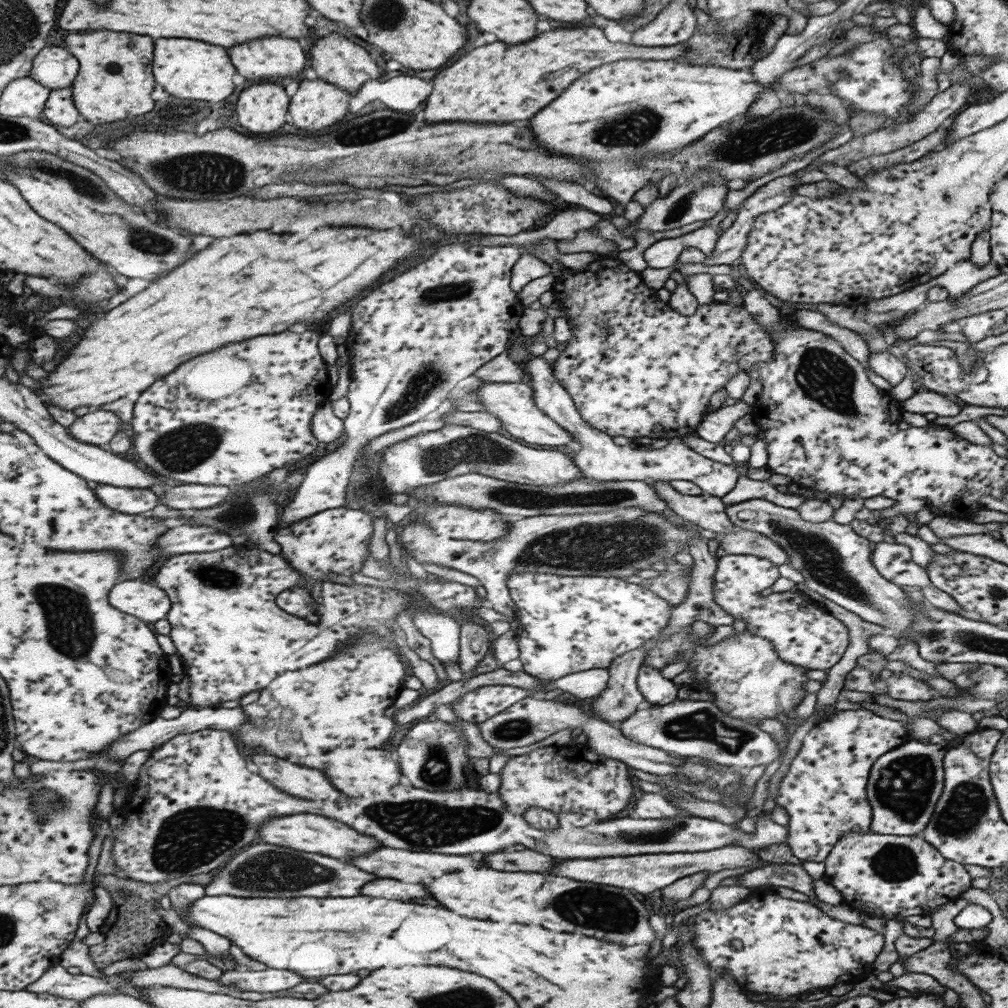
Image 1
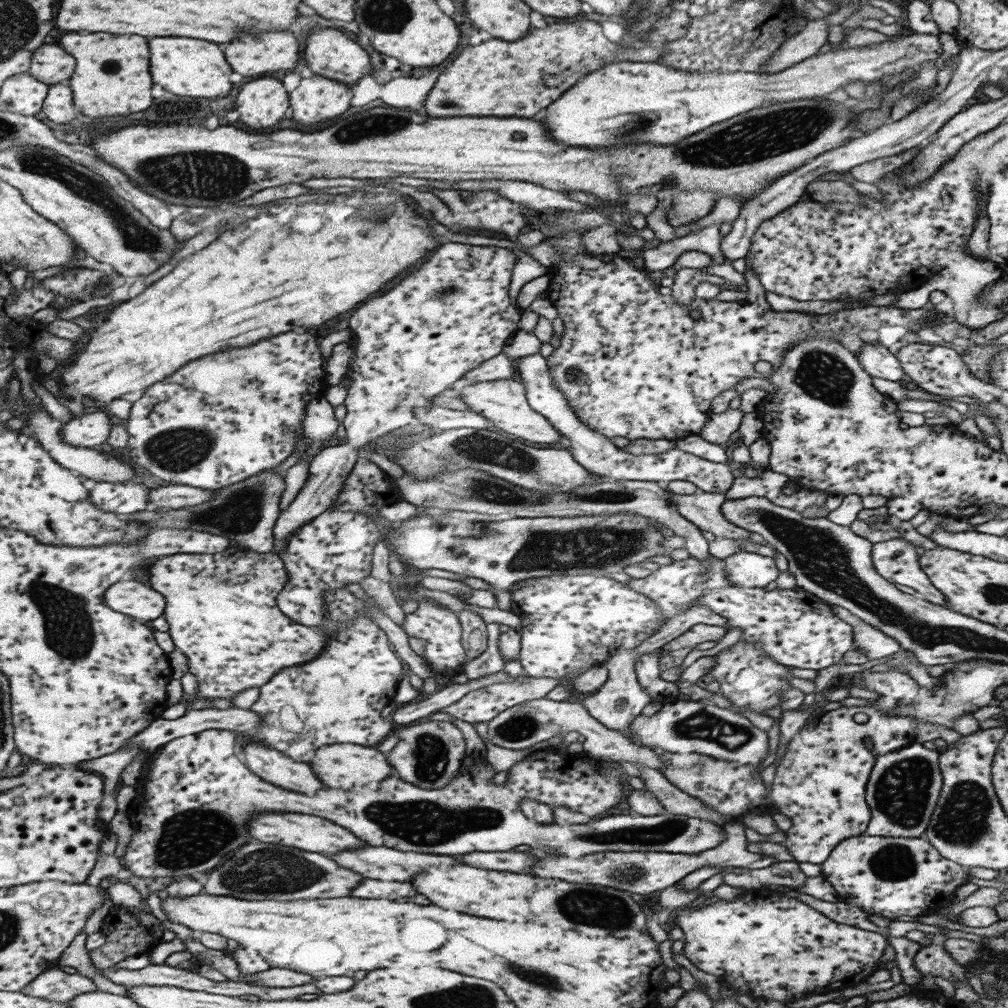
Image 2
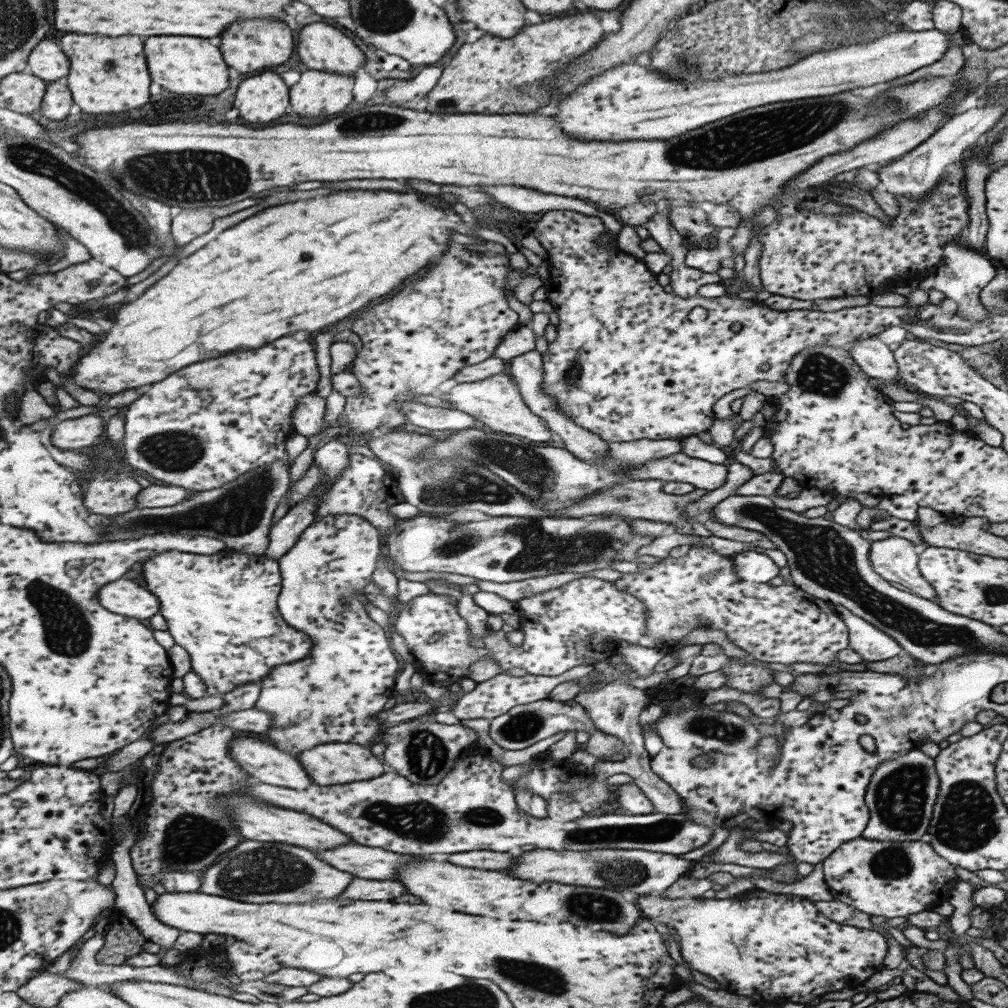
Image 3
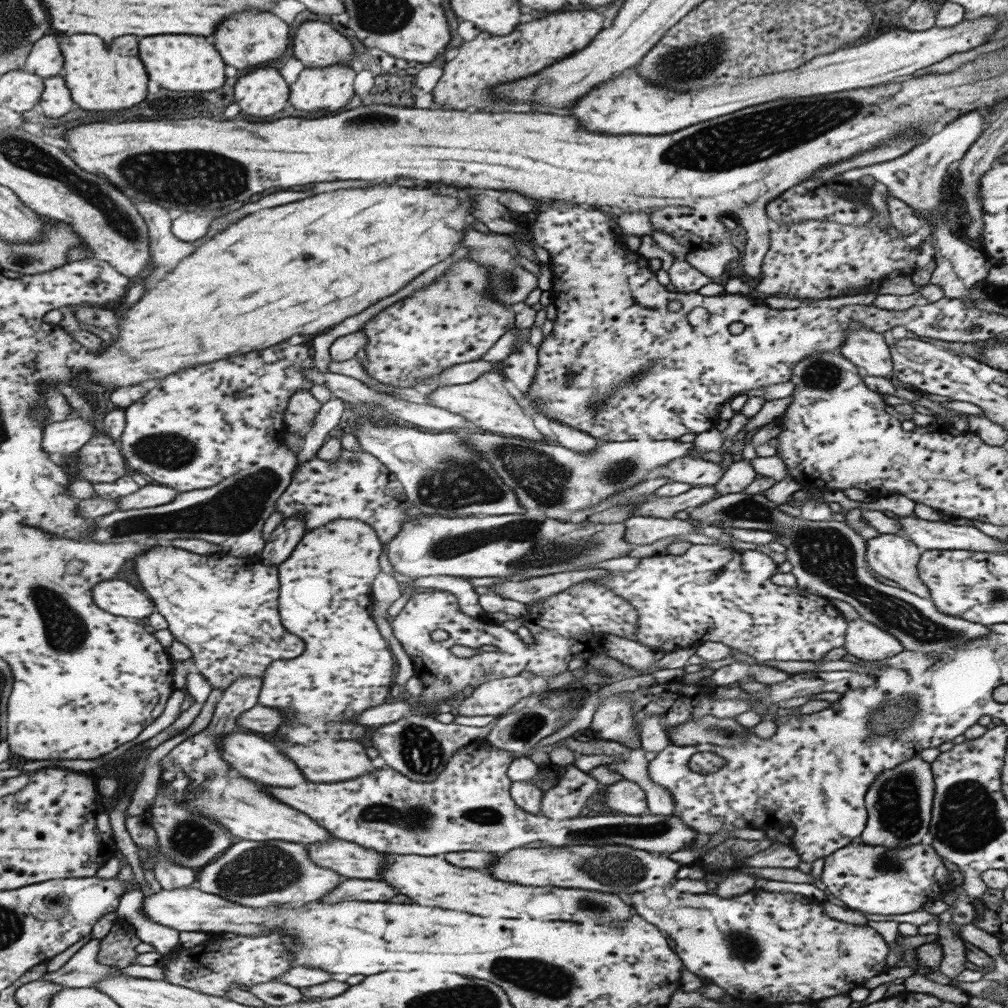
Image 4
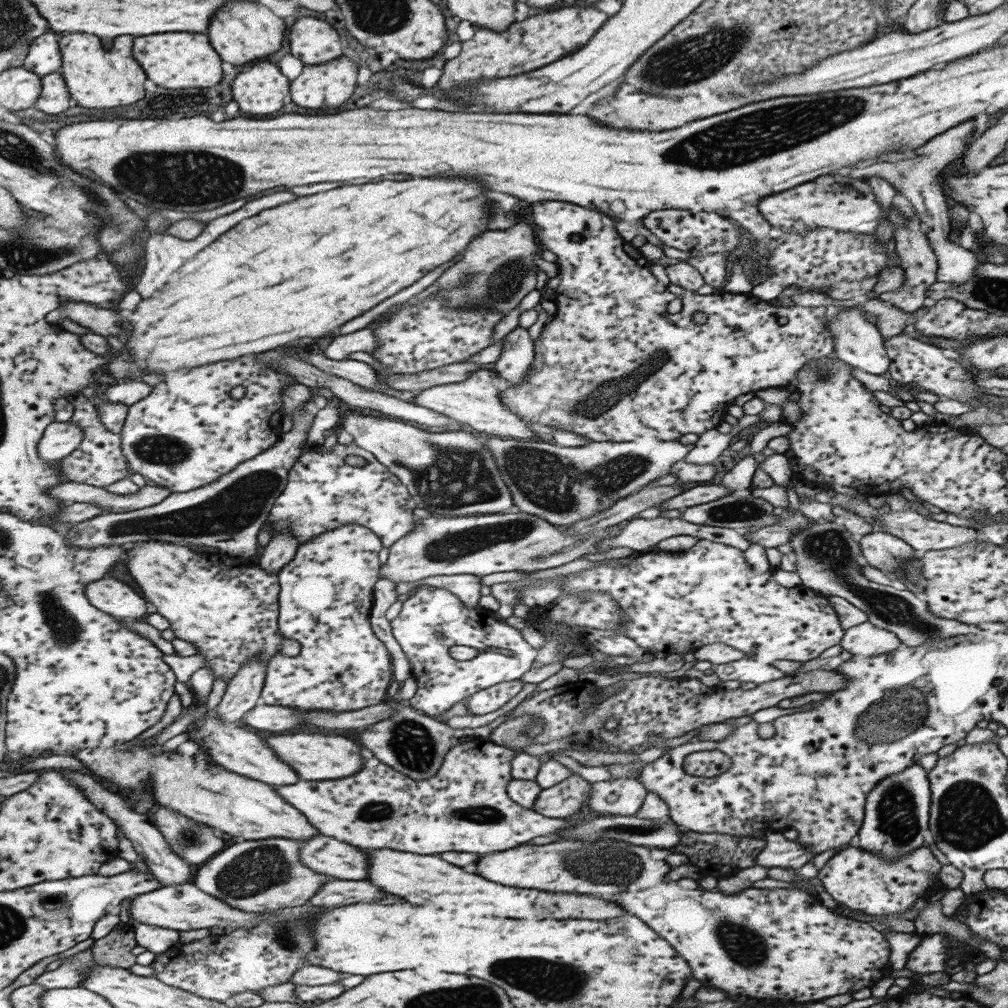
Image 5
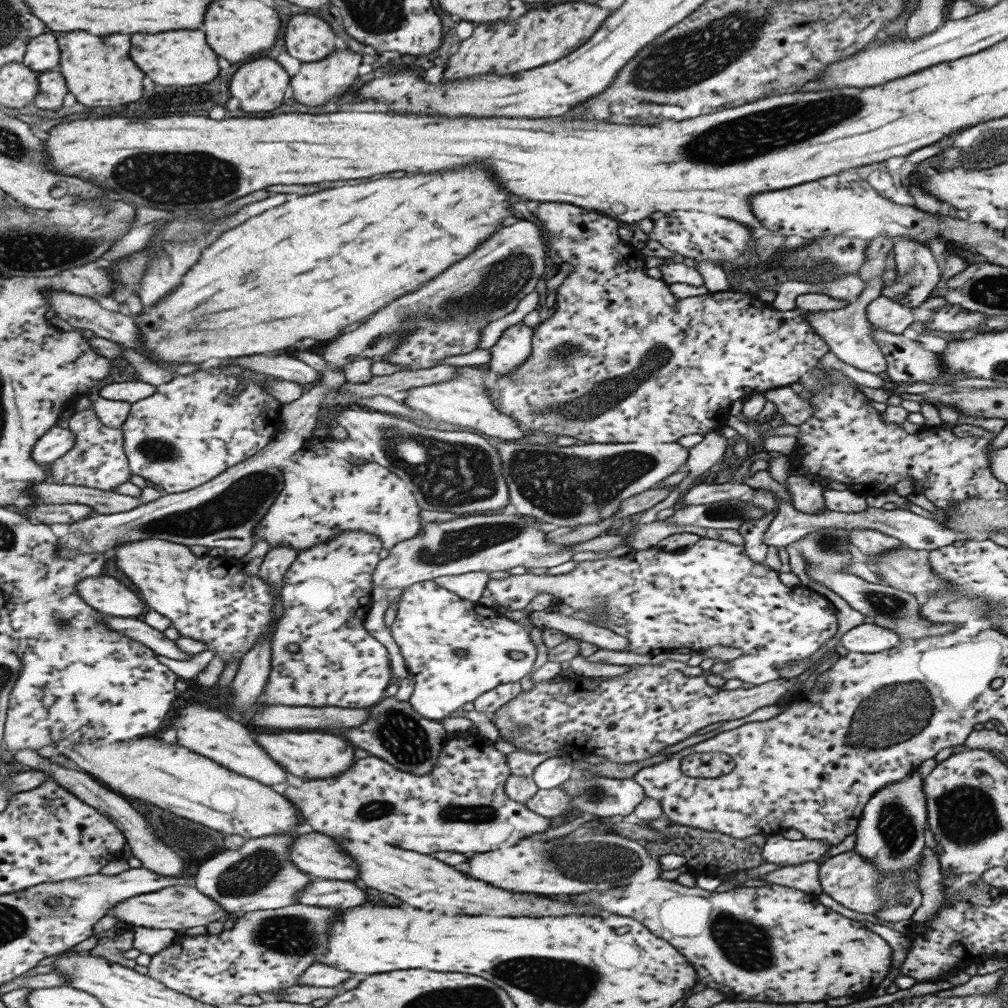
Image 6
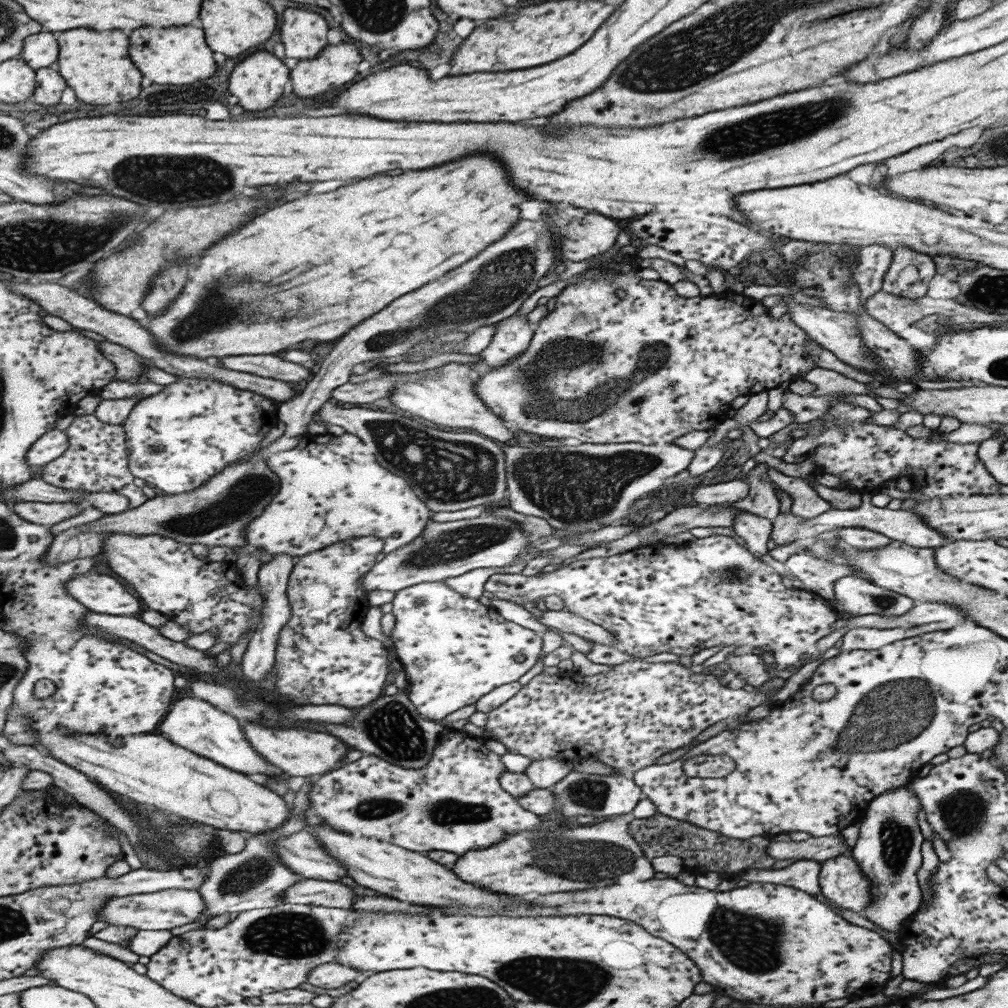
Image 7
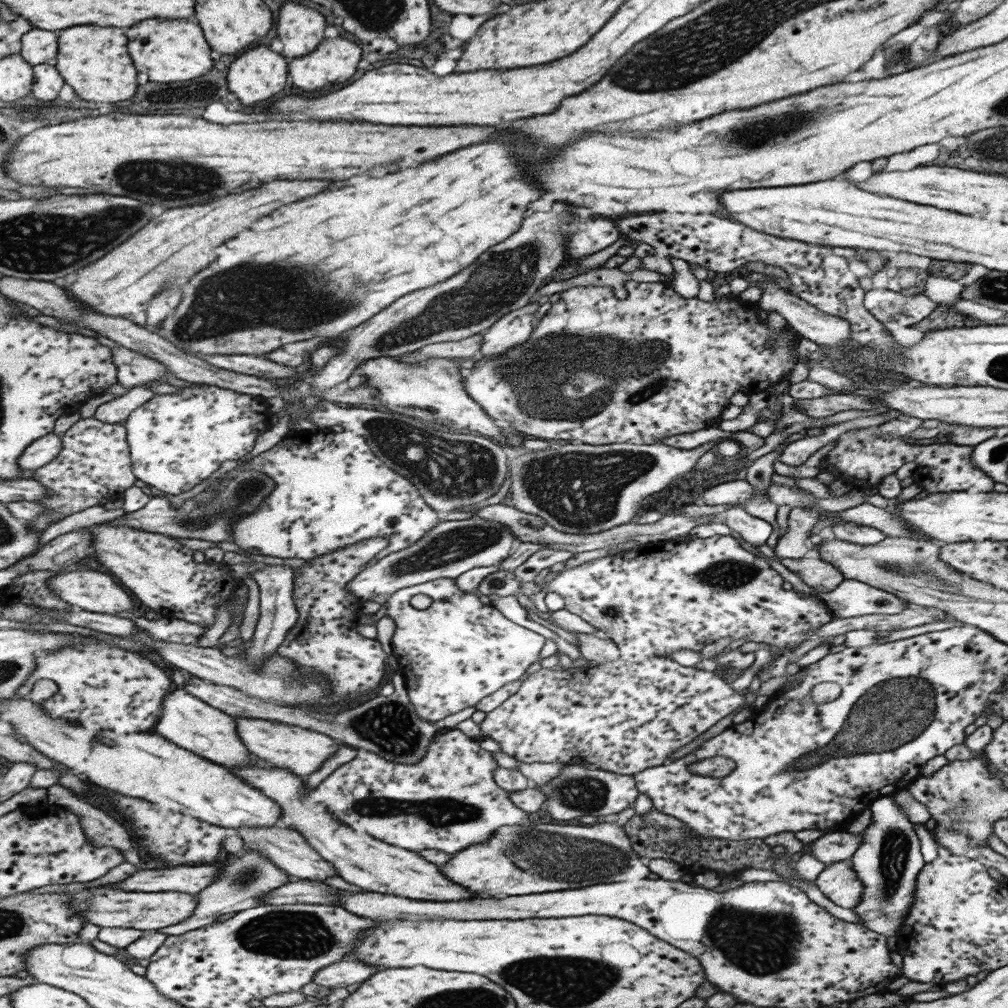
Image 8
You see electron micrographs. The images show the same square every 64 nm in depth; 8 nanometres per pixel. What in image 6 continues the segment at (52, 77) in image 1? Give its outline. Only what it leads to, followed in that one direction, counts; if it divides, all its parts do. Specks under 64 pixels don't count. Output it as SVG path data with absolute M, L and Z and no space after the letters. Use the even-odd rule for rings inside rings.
M39 34L39 36L29 38L21 62L23 66L37 74L47 72L47 70L56 70L60 54L55 40L55 36L51 34Z

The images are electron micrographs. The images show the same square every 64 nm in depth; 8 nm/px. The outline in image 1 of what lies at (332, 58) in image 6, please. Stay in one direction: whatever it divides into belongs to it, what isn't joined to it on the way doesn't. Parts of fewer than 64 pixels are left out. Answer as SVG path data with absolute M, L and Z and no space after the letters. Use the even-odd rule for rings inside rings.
M319 78L303 79L288 99L287 121L305 132L325 132L343 120L349 97L341 88Z

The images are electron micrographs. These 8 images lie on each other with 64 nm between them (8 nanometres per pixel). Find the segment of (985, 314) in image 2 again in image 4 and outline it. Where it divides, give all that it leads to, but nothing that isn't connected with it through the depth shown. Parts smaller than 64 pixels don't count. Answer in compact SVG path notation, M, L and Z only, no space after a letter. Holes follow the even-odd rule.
M978 110L967 111L943 125L943 129L937 134L927 136L904 155L865 168L865 172L869 172L875 181L881 182L885 186L889 195L901 200L912 210L920 212L922 218L932 218L932 224L936 224L936 230L929 241L934 250L935 269L931 272L928 284L937 284L945 298L961 300L967 310L973 308L967 290L971 290L971 286L981 282L983 278L987 278L989 268L987 260L983 252L978 251L974 245L953 238L952 232L942 220L942 214L938 214L936 209L942 202L941 186L944 184L944 179L948 178L947 166L965 154L965 151L981 134L981 130L983 130L983 114L979 114Z

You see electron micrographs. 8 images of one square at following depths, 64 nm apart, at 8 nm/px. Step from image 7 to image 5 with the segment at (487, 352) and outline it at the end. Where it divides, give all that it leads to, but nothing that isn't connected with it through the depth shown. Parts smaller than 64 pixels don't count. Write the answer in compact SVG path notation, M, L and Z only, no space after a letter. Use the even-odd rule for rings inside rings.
M517 326L503 337L501 354L495 360L492 372L511 384L521 384L525 380L531 362L533 362L532 341L527 329Z

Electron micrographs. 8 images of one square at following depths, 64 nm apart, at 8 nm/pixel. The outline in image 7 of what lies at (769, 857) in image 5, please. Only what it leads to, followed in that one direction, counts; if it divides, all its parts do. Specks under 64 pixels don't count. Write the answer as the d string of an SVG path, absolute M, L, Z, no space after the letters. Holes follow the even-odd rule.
M843 836L809 837L799 842L769 839L765 850L777 865L797 860L813 860L822 863L829 858L848 853Z

